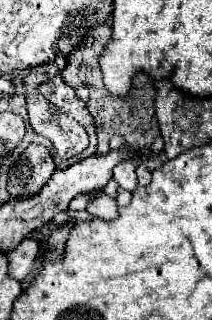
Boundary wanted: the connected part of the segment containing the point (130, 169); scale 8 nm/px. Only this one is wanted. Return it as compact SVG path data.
M125 160L125 162L121 162L119 166L115 166L115 170L113 170L113 180L115 180L121 188L133 192L133 190L137 188L135 164L133 164L131 160Z

